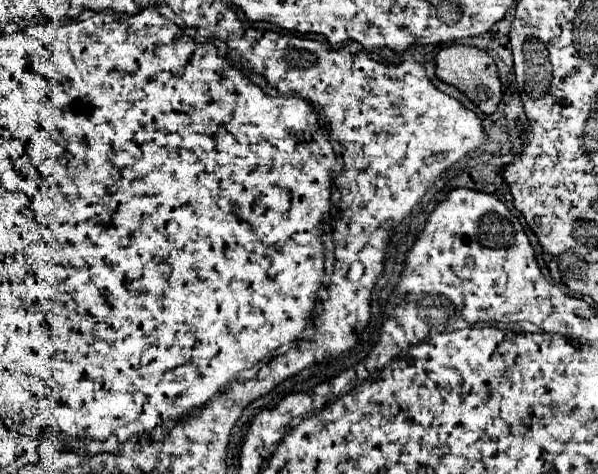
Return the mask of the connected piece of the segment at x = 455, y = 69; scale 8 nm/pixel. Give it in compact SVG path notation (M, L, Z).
M447 45L447 47L441 47L441 51L435 57L435 63L437 63L435 75L443 83L449 83L459 91L463 91L485 115L491 115L497 109L503 97L503 85L499 81L495 61L485 51L477 47L467 47L467 45Z

